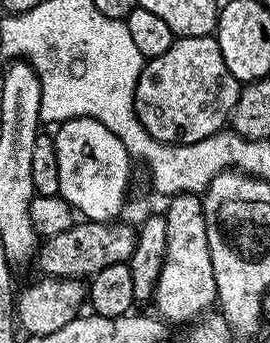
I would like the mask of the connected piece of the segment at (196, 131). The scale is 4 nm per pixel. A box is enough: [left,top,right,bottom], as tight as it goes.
[136,36,241,145]

